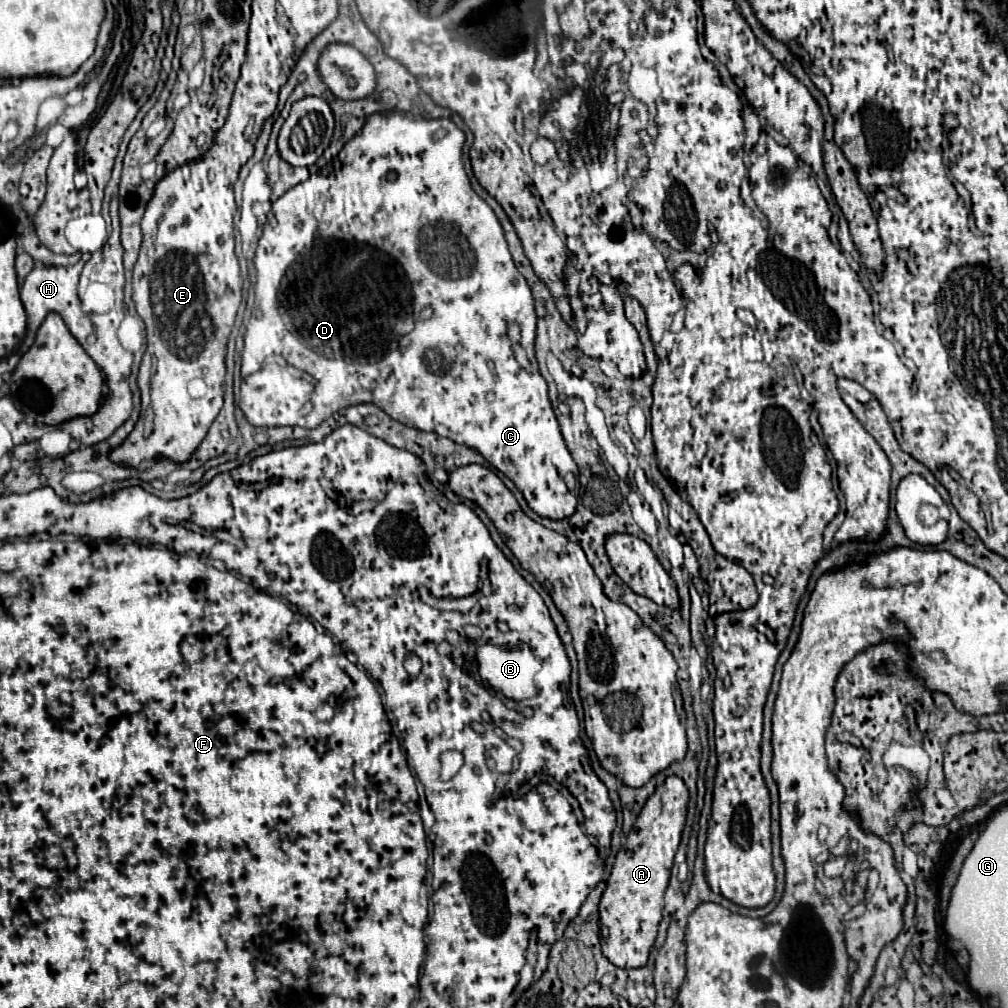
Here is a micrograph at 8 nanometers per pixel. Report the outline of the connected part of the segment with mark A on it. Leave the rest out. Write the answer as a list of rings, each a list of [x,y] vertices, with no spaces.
[[[667,777],[663,785],[647,799],[641,809],[625,847],[619,849],[607,887],[599,901],[603,925],[601,949],[603,955],[617,967],[635,969],[647,963],[649,951],[657,937],[657,927],[663,911],[663,893],[669,883],[675,851],[681,841],[687,811],[687,787],[679,777]]]

